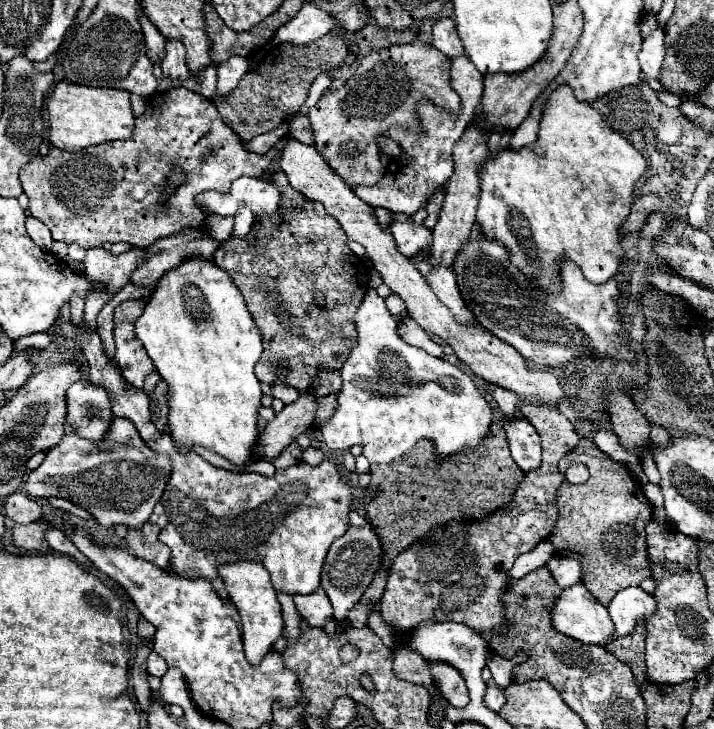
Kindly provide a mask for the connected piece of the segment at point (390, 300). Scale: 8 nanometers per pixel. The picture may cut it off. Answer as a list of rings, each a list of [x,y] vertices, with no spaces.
[[[392,293],[390,297],[386,297],[386,305],[388,305],[388,311],[392,313],[392,315],[402,315],[404,313],[404,301],[396,295],[396,293]]]

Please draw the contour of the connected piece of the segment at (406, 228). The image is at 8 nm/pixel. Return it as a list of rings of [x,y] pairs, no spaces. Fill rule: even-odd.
[[[394,221],[390,231],[392,231],[394,239],[396,239],[398,251],[402,255],[406,255],[406,257],[412,257],[420,249],[426,249],[426,247],[432,245],[430,229],[426,229],[420,223],[412,223],[412,221],[400,223],[400,221]]]

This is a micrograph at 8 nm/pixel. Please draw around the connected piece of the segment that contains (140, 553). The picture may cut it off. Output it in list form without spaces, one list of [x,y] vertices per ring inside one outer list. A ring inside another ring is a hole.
[[[144,523],[144,527],[140,529],[128,529],[126,543],[136,557],[166,569],[170,559],[170,549],[164,543],[160,543],[158,533],[160,533],[160,527],[156,527],[154,523]]]

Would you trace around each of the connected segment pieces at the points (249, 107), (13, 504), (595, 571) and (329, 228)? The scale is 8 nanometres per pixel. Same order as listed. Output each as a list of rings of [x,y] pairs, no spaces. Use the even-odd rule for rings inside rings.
[[[328,33],[306,45],[282,43],[280,47],[274,47],[258,63],[254,71],[246,73],[240,79],[238,87],[224,101],[214,99],[216,109],[222,115],[222,119],[228,123],[228,127],[232,127],[232,131],[236,131],[236,135],[242,141],[250,141],[256,135],[262,135],[280,127],[290,113],[300,111],[300,107],[304,105],[308,97],[312,81],[320,73],[328,73],[340,67],[346,55],[348,55],[348,47],[342,35],[338,33]]]
[[[12,493],[6,497],[4,513],[8,519],[12,519],[14,523],[20,523],[20,525],[30,525],[30,523],[42,519],[40,505],[22,493]]]
[[[580,439],[578,445],[560,459],[558,471],[564,475],[570,463],[584,463],[590,471],[590,479],[584,485],[562,481],[558,495],[560,519],[548,541],[554,545],[556,555],[580,563],[582,583],[604,607],[608,607],[620,589],[638,585],[650,577],[644,529],[648,519],[652,519],[652,505],[644,497],[642,485],[628,469],[608,459],[590,439]]]
[[[279,168],[272,172],[271,177],[276,189],[280,191],[278,213],[272,217],[254,217],[252,229],[246,237],[230,235],[234,217],[212,215],[206,219],[208,227],[206,223],[198,227],[184,227],[180,233],[152,243],[146,249],[146,255],[142,249],[130,249],[122,255],[110,255],[102,247],[88,249],[84,259],[84,275],[104,285],[102,291],[92,291],[92,295],[88,295],[86,299],[84,321],[88,329],[96,331],[98,311],[114,297],[114,293],[118,293],[128,283],[134,269],[136,271],[132,273],[130,283],[150,289],[166,271],[170,271],[170,267],[176,267],[186,257],[200,255],[212,259],[218,267],[230,273],[234,285],[240,289],[246,307],[256,327],[260,329],[264,345],[254,373],[262,383],[274,385],[272,395],[276,399],[284,401],[286,405],[296,401],[300,393],[310,387],[312,379],[318,373],[318,367],[340,369],[348,359],[352,347],[356,345],[358,335],[352,317],[368,291],[368,269],[364,261],[348,249],[346,233],[342,231],[340,223],[324,211],[324,205],[310,201],[300,193],[290,193],[290,184],[284,176],[286,174]],[[208,229],[218,241],[224,241],[220,243],[220,247],[216,239],[212,239]],[[138,259],[140,267],[136,267]],[[314,291],[324,293],[328,301],[324,311],[316,307]]]

